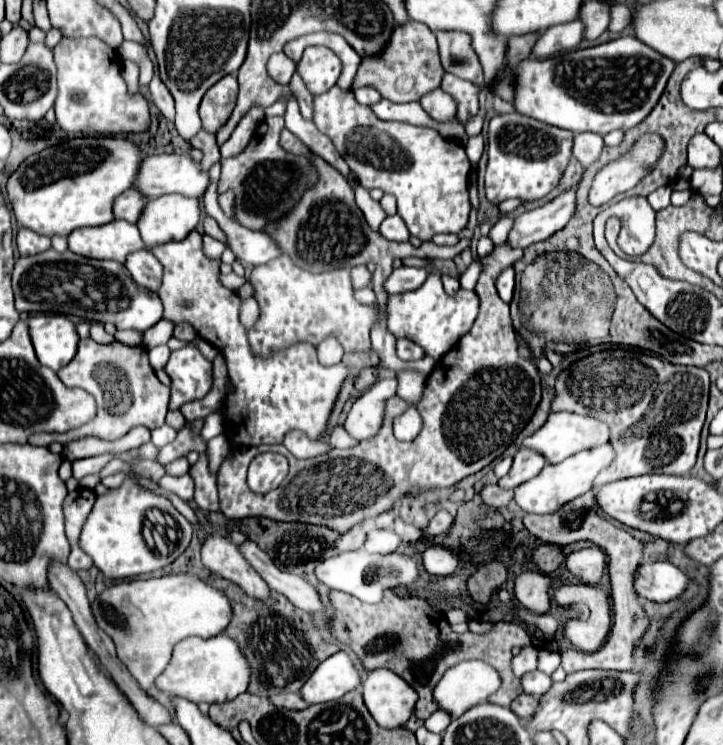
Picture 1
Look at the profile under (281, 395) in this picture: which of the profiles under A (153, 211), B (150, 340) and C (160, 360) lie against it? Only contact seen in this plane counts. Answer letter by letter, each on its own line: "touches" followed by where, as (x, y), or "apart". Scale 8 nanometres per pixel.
A: touches (173, 240)
B: touches (169, 321)
C: apart

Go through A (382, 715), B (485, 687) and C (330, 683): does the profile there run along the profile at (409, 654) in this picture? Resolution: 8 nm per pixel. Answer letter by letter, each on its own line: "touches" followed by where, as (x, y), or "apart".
A: touches (401, 678)
B: touches (463, 661)
C: touches (349, 650)

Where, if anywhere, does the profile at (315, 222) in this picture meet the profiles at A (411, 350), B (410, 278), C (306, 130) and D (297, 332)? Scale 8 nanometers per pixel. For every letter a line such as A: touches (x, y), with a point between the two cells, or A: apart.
A: touches (404, 360)
B: touches (385, 281)
C: touches (315, 154)
D: touches (309, 269)

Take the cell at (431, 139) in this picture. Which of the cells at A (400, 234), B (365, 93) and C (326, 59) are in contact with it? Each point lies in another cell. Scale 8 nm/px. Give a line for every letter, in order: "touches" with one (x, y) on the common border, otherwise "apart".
A: touches (404, 223)
B: touches (357, 99)
C: touches (325, 92)

